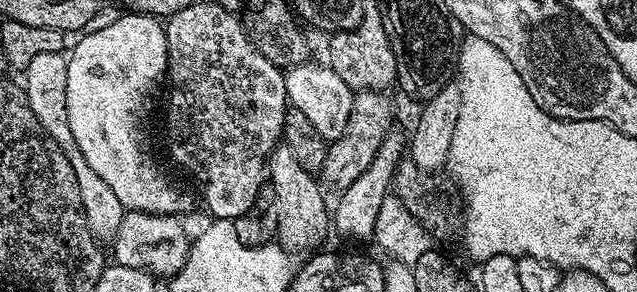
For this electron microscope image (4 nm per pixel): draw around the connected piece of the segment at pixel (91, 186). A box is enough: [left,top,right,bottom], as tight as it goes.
[22,52,125,242]

